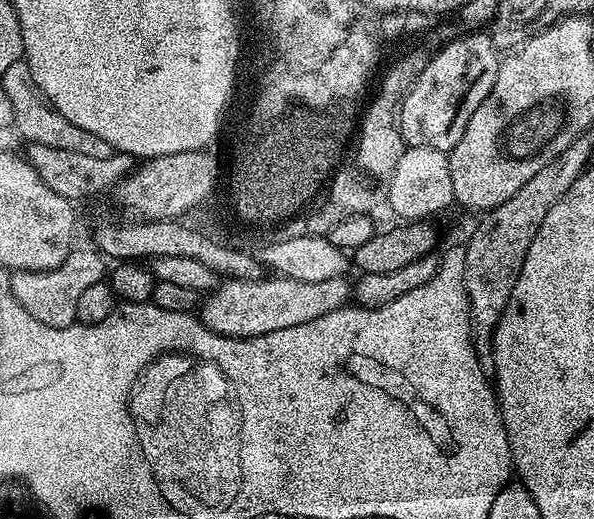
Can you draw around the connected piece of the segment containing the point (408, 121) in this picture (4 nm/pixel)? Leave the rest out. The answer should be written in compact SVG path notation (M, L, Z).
M478 31L462 34L466 36L444 45L435 56L433 53L427 59L424 70L414 79L396 113L403 145L411 148L428 146L432 150L449 153L456 142L460 142L460 134L464 134L468 118L472 118L472 114L476 114L476 106L488 98L500 63L495 41L491 37L490 41Z

